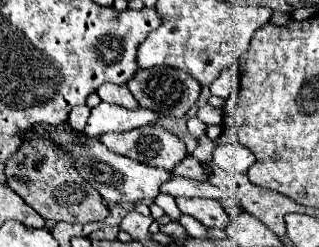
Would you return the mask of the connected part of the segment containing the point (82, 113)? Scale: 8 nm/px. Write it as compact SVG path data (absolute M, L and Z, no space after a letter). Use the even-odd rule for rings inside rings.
M80 105L80 107L74 107L74 109L70 111L68 123L70 123L74 129L84 131L88 117L90 117L90 107L88 107L88 105Z

